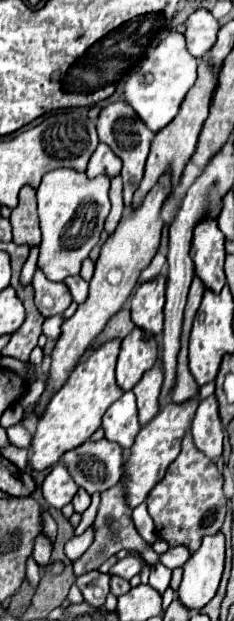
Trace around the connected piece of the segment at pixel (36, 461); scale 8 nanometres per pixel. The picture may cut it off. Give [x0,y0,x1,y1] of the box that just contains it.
[30,338,122,470]

